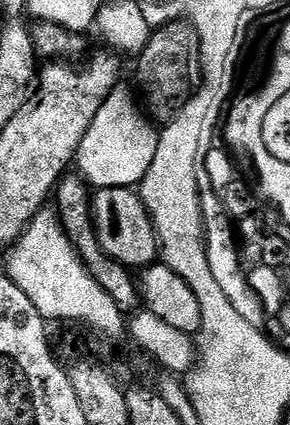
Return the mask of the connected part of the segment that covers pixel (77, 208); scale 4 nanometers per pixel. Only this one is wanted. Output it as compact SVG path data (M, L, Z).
M65 176L54 190L54 208L60 218L60 225L76 249L76 254L84 261L84 266L88 268L92 278L102 287L102 291L106 291L106 295L110 295L110 299L114 299L114 303L118 303L121 311L128 311L132 308L135 310L137 308L135 305L139 306L142 298L137 282L134 280L133 270L113 261L99 245L92 220L89 186L79 176Z

